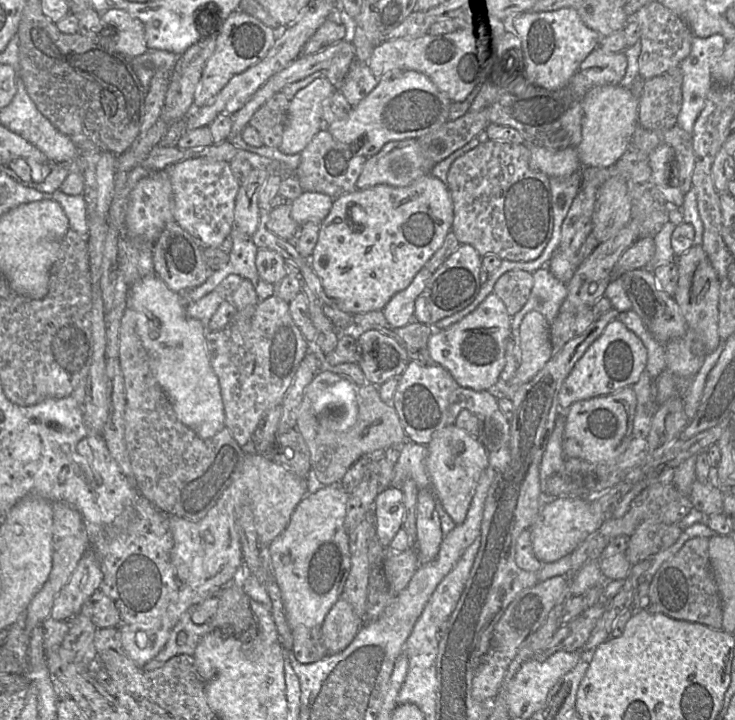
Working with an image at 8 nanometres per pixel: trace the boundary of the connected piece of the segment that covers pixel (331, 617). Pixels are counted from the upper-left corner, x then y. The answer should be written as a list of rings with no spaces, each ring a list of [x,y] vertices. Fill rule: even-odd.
[[[340,597],[320,626],[326,655],[343,651],[353,641],[363,623],[364,621],[355,614],[351,605]]]

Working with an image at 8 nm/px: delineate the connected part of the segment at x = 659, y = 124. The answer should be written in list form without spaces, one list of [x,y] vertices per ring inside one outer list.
[[[680,66],[644,80],[639,97],[639,124],[650,130],[666,130],[677,123],[682,108],[683,75]]]

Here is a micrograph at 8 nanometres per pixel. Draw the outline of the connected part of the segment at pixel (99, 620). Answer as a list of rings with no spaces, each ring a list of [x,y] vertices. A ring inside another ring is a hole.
[[[97,589],[83,604],[81,612],[88,616],[97,629],[118,627],[119,611],[111,598]]]

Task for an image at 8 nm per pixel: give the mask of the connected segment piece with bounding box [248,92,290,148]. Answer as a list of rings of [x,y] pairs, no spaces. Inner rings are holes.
[[[276,92],[251,117],[248,125],[255,128],[265,146],[279,148],[288,116],[290,101]]]

